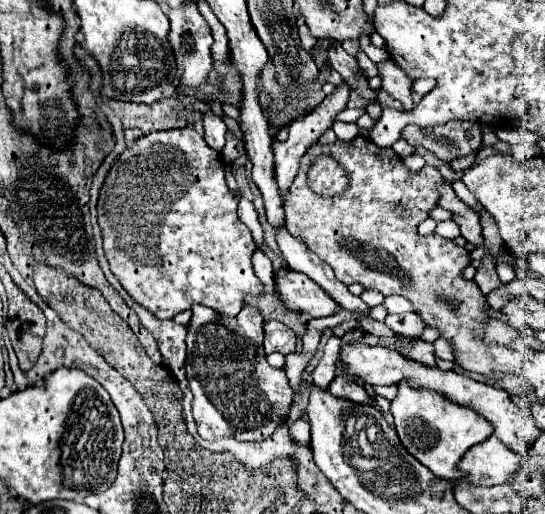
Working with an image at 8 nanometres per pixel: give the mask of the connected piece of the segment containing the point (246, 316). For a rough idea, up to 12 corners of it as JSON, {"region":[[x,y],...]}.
{"region":[[193,306],[187,378],[207,440],[259,442],[293,390],[265,354],[297,336],[259,308]]}

